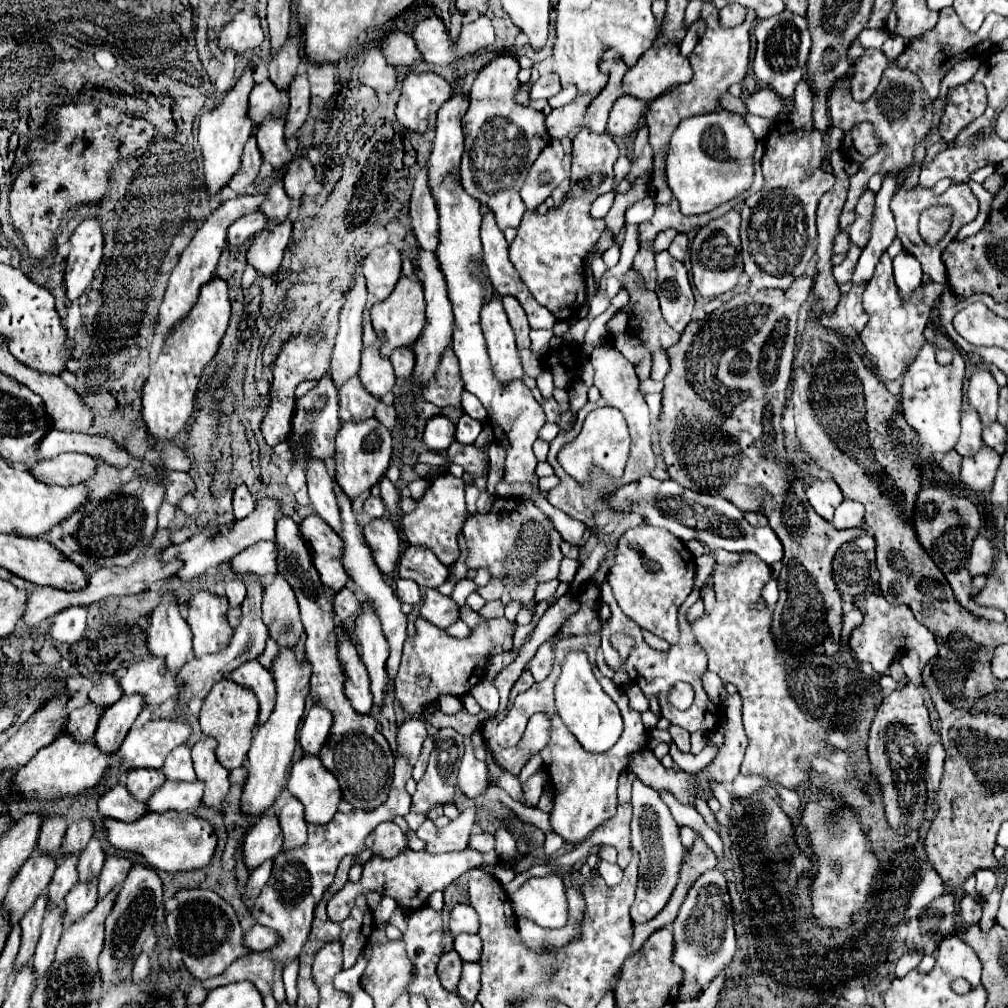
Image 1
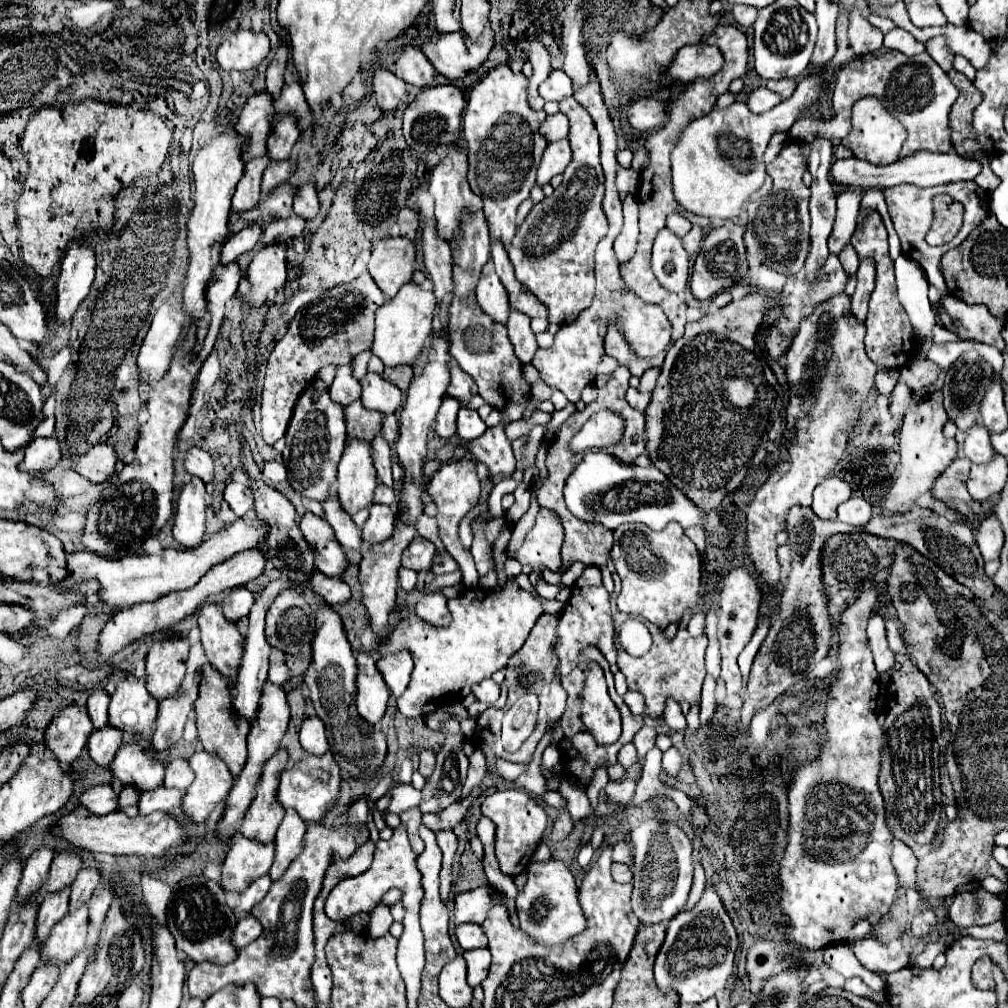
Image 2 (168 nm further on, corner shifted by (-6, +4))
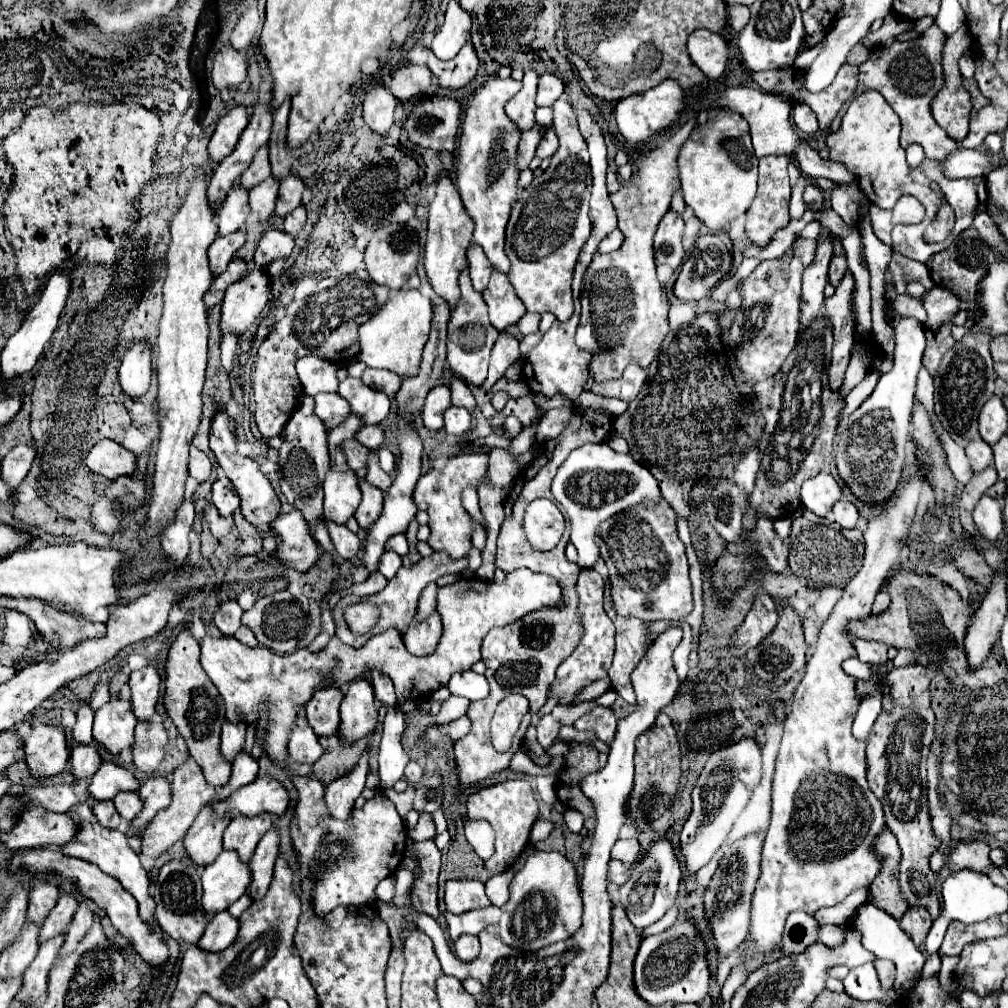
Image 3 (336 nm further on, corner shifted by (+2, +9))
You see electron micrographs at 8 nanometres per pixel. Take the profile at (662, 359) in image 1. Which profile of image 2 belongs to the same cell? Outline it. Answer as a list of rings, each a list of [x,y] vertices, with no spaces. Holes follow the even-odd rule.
[[[648,369],[642,377],[640,377],[640,391],[652,391],[656,387],[656,381],[660,377],[660,369]]]

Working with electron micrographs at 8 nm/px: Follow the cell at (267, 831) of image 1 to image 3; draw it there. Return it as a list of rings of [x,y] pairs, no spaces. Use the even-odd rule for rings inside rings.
[[[222,852],[202,872],[202,908],[206,914],[226,910],[238,900],[250,884],[248,864],[240,862],[234,852]]]

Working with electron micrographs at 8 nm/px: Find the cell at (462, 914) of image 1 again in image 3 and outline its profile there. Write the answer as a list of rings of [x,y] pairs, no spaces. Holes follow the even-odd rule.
[[[448,880],[444,902],[446,910],[452,914],[462,914],[490,906],[490,900],[484,892],[484,884],[478,880]]]

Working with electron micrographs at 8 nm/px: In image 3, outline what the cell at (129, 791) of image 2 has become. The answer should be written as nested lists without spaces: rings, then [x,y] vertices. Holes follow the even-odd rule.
[[[106,800],[106,802],[96,802],[96,804],[92,806],[92,812],[94,812],[94,816],[98,818],[98,822],[100,822],[102,826],[106,826],[108,830],[116,830],[116,828],[118,828],[120,816],[118,816],[118,812],[116,812],[116,808],[114,808],[114,804],[112,804],[110,800]]]

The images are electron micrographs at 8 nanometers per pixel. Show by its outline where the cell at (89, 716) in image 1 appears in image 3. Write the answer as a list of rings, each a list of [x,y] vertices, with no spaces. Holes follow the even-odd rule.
[[[36,726],[26,740],[26,764],[34,778],[50,778],[66,770],[68,746],[60,726]]]

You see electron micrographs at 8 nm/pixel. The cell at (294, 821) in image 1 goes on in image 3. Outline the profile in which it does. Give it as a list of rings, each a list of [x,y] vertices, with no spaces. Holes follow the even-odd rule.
[[[270,828],[266,832],[266,836],[258,842],[258,848],[250,860],[250,872],[252,872],[252,882],[246,890],[246,894],[252,900],[262,900],[262,896],[266,896],[270,880],[272,880],[272,868],[274,868],[274,860],[278,858],[278,832],[276,828]]]

